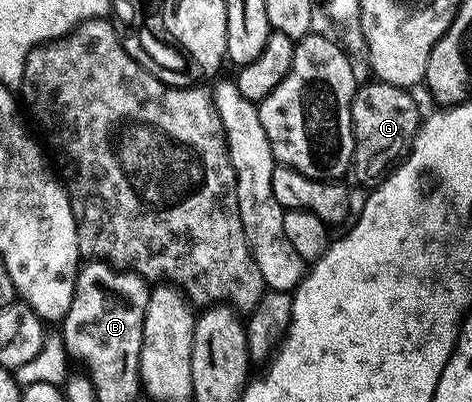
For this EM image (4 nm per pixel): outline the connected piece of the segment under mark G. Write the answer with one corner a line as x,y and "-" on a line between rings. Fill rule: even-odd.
371,79
368,85
360,84
356,88
351,108
355,128
353,177
359,180
356,182
360,186
379,186
411,152
421,124
419,105
411,96
408,90
378,79

